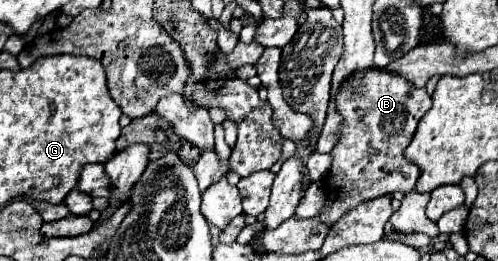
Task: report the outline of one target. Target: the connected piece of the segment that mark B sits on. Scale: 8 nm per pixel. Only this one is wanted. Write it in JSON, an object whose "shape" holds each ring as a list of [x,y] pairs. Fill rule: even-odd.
{"shape":[[[371,67],[371,69],[351,73],[349,79],[345,79],[339,85],[339,93],[335,97],[335,107],[337,107],[339,115],[343,117],[343,121],[341,121],[341,135],[329,153],[333,157],[333,163],[325,177],[327,201],[325,201],[325,207],[321,209],[321,223],[325,223],[327,227],[331,227],[351,207],[355,207],[367,199],[375,199],[377,195],[395,193],[395,191],[407,195],[415,187],[419,169],[403,157],[403,151],[411,143],[417,123],[429,111],[431,97],[427,95],[425,89],[413,87],[399,73]]]}

